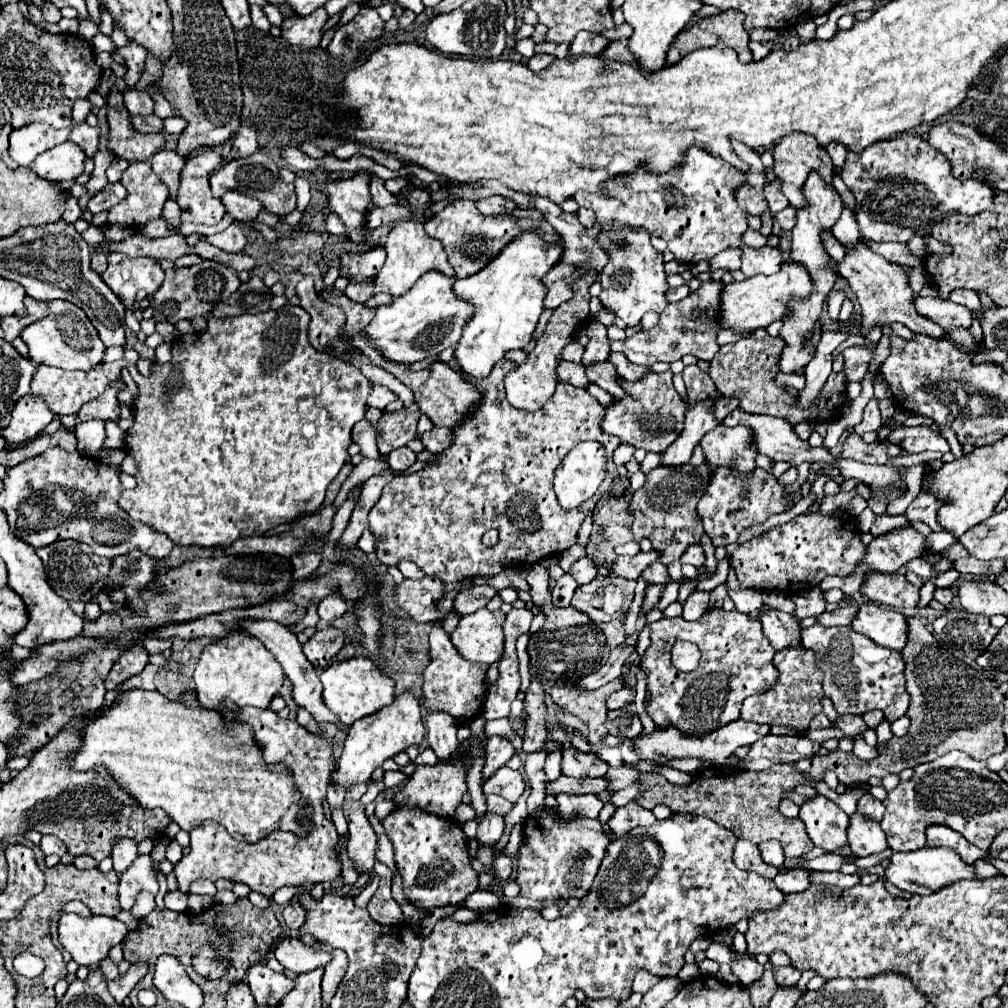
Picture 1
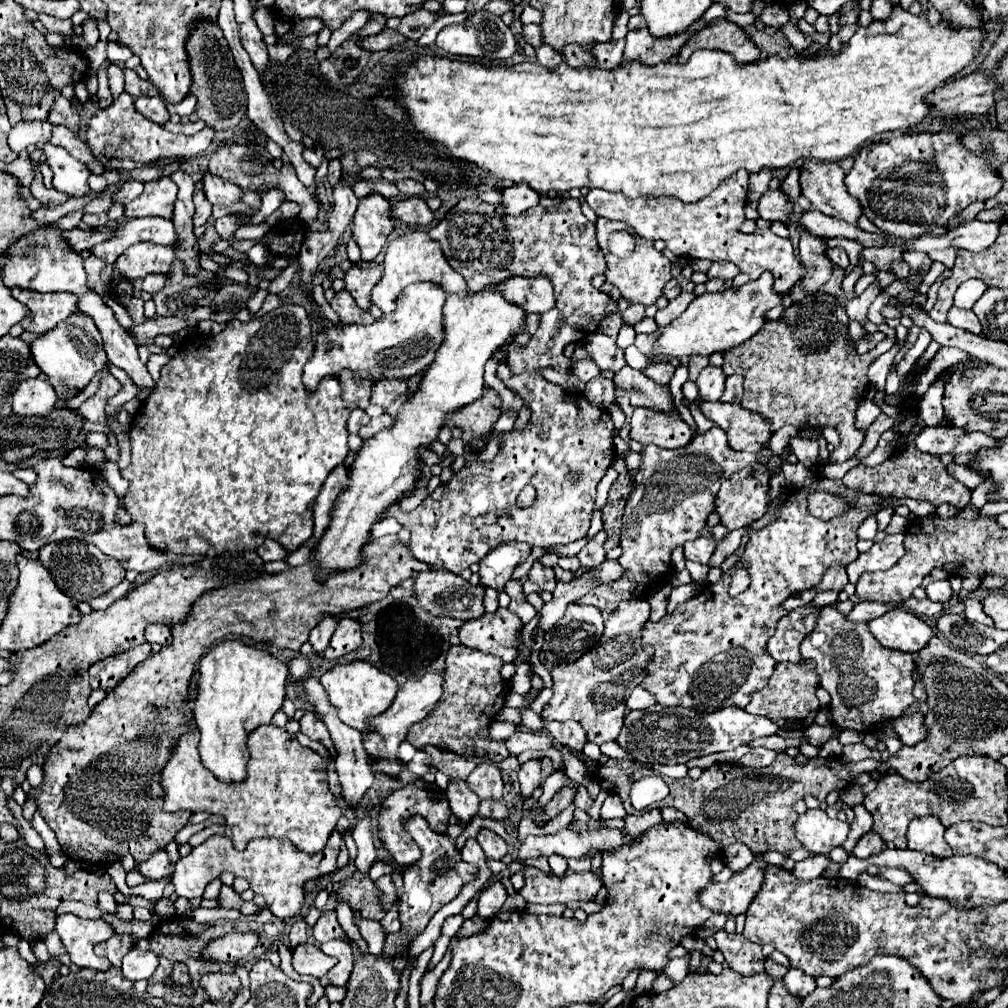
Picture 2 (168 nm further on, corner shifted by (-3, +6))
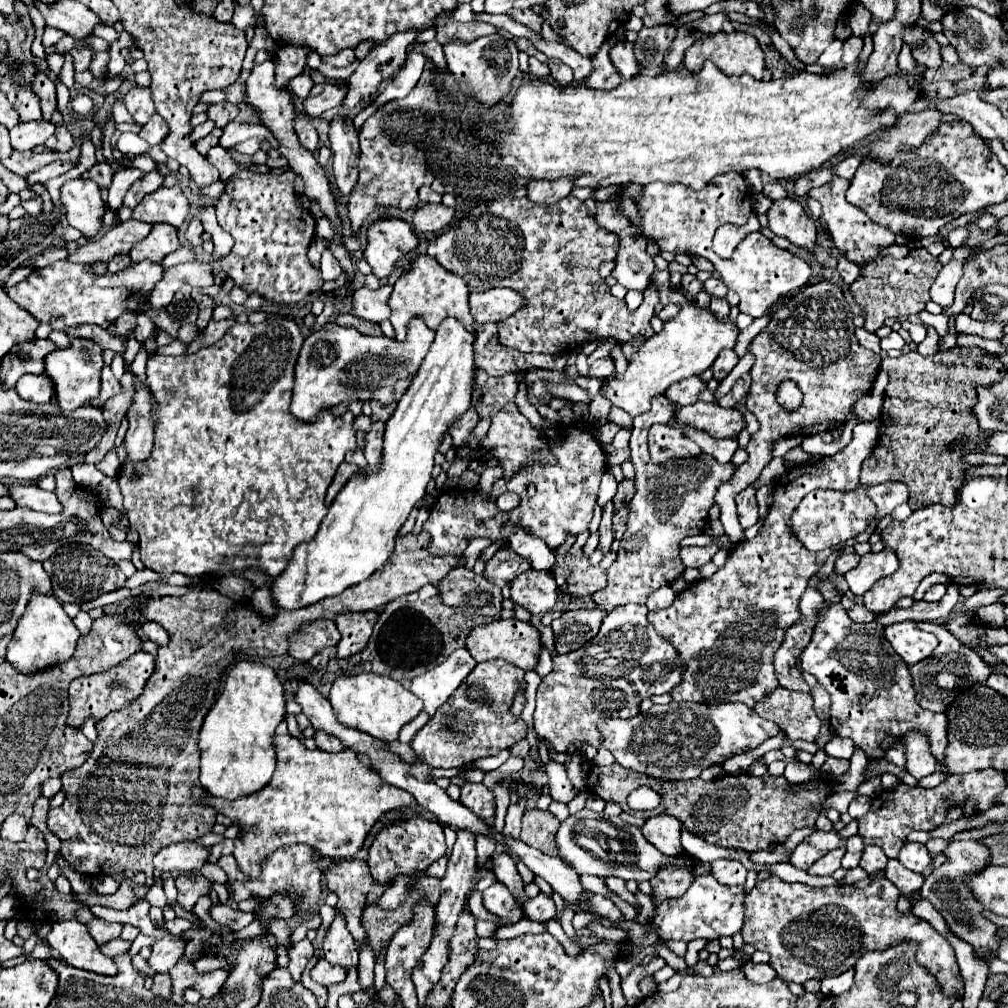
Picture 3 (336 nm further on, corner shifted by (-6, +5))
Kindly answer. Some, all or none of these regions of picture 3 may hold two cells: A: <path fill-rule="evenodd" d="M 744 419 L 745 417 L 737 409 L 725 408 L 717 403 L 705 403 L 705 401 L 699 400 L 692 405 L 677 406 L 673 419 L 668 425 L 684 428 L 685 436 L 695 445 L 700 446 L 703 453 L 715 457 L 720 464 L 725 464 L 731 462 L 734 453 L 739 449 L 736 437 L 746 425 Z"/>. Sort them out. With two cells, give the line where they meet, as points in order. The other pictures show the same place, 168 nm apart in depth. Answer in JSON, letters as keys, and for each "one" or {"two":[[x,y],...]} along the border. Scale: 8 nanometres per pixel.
{"A":{"two":[[672,419],[692,429],[705,431],[715,438],[735,439]]}}

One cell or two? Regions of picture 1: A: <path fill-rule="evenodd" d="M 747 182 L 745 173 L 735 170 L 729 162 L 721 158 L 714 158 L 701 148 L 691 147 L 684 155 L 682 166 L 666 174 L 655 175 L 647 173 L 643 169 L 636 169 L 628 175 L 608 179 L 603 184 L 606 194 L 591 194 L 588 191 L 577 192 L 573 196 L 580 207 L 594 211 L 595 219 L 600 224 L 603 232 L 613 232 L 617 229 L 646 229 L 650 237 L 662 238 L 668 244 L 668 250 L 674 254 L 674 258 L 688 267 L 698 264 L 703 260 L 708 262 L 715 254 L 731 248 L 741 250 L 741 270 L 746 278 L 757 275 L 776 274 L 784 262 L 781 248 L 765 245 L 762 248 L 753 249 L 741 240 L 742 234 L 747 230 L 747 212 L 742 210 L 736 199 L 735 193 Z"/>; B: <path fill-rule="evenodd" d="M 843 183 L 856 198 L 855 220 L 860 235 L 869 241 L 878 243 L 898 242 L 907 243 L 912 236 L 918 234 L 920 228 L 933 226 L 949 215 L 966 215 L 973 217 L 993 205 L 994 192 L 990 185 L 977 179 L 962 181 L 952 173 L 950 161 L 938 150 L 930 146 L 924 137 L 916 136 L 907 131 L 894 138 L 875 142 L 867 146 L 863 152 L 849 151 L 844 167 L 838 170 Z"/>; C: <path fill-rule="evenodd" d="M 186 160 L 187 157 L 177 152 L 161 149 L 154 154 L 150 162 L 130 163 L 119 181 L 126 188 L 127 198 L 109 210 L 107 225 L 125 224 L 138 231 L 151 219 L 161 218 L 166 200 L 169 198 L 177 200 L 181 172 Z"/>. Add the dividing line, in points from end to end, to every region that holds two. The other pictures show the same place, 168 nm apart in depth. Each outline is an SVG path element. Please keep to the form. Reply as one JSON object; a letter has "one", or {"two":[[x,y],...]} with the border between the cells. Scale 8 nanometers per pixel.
{"A":"one","B":"one","C":{"two":[[150,162],[151,170],[167,187],[171,197]]}}

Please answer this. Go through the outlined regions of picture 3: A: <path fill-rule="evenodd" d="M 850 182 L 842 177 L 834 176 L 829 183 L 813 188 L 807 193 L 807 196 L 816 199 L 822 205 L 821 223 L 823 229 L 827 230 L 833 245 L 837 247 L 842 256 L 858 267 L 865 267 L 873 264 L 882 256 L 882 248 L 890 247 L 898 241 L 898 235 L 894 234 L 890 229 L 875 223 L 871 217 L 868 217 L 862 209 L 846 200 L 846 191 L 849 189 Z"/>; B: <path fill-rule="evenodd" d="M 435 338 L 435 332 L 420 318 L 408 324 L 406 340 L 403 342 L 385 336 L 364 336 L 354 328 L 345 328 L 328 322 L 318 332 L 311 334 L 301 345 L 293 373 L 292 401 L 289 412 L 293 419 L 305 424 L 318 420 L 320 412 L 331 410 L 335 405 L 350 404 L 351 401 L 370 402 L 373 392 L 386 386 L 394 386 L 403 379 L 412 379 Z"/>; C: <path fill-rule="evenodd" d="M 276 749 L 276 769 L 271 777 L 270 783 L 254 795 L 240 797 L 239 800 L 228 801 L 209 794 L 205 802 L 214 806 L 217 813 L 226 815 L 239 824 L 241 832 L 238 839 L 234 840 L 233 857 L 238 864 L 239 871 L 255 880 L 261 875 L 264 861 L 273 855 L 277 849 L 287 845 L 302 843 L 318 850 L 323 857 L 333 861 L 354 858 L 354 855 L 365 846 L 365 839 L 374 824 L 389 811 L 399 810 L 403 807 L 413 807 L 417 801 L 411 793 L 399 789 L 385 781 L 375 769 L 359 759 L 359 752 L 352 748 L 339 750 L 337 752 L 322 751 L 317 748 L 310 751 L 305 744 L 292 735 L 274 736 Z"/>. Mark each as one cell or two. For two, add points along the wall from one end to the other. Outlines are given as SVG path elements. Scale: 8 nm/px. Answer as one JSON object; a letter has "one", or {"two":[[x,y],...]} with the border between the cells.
{"A":"one","B":"one","C":"one"}

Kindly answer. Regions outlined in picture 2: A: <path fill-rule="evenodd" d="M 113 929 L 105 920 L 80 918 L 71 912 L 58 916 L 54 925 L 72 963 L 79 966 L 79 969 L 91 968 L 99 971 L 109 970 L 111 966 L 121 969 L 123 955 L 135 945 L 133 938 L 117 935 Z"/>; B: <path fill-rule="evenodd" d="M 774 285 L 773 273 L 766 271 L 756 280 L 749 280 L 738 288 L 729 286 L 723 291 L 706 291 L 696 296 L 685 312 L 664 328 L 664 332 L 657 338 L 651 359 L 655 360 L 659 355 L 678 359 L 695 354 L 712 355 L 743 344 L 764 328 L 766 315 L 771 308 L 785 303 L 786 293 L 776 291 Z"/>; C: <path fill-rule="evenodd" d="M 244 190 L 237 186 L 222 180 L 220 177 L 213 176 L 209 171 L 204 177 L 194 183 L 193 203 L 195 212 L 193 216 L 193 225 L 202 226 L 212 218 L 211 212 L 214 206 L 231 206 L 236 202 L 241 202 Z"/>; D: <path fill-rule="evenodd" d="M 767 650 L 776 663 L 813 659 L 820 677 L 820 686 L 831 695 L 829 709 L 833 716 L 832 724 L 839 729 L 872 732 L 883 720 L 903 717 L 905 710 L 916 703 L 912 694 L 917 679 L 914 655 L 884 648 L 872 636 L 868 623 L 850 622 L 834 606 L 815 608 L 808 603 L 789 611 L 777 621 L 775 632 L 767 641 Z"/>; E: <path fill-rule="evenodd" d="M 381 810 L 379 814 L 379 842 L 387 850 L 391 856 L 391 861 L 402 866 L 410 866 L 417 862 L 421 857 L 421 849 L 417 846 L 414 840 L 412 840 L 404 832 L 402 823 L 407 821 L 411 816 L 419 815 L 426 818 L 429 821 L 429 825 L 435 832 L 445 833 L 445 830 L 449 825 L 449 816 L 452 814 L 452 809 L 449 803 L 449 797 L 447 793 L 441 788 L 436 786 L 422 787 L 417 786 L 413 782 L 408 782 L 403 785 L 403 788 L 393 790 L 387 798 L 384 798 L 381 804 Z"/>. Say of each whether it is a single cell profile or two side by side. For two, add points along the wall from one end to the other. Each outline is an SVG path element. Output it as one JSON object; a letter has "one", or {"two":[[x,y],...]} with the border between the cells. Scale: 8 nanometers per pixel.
{"A":{"two":[[115,934],[105,940],[101,940],[93,949],[111,965]]},"B":"one","C":{"two":[[204,177],[204,193],[212,205]]},"D":{"two":[[820,608],[812,630],[800,642],[801,658]]},"E":"one"}

